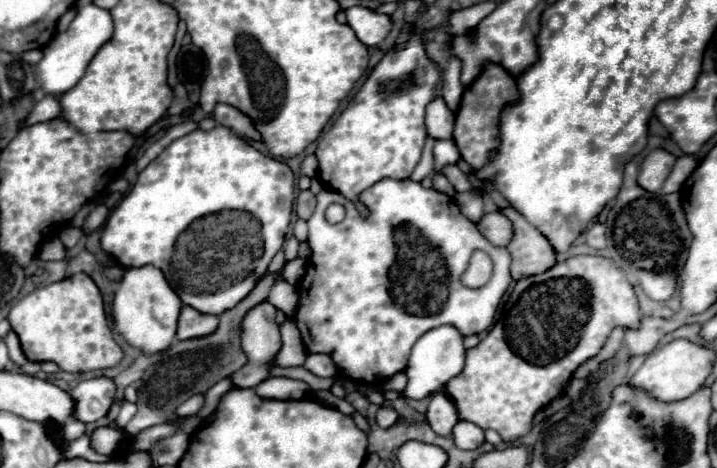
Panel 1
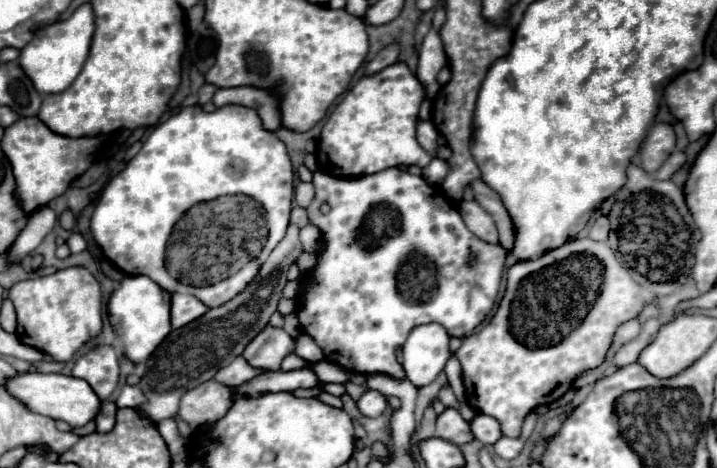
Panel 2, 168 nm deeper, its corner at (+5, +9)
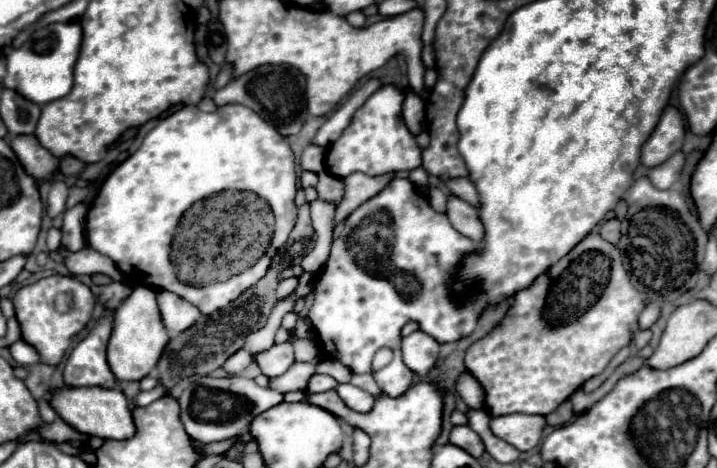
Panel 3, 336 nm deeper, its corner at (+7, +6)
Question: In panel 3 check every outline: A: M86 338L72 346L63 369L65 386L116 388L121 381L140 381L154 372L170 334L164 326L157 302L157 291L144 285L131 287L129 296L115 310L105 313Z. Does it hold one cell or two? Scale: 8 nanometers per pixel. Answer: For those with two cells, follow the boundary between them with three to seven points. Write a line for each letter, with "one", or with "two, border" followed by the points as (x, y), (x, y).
A: two, border (113, 311), (106, 358), (107, 364), (119, 381)

